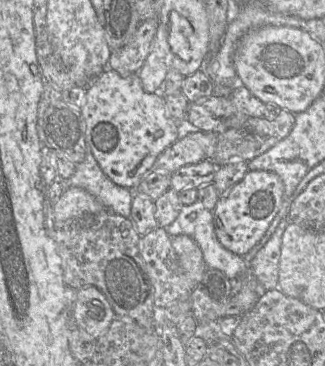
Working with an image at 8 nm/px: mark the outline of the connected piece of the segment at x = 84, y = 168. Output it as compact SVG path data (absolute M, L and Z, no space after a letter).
M89 147L85 160L76 164L75 173L64 181L65 189L78 187L92 194L109 211L131 218L134 191L113 183L102 171Z

